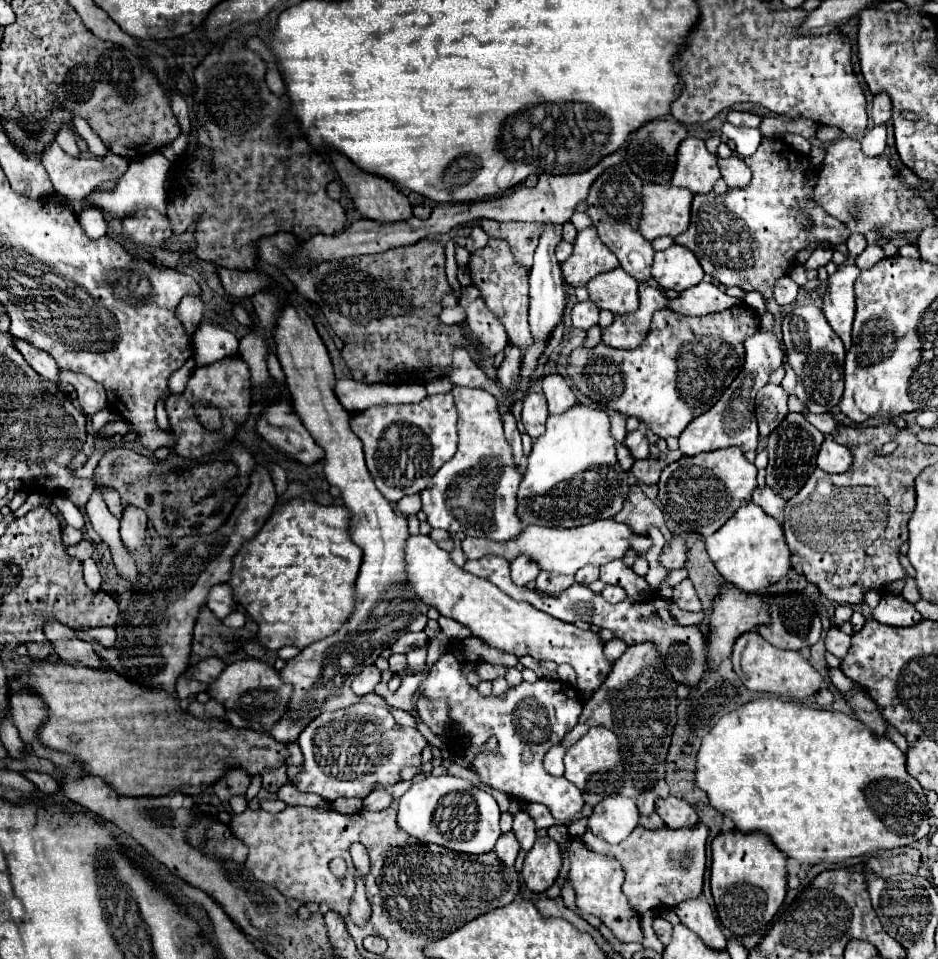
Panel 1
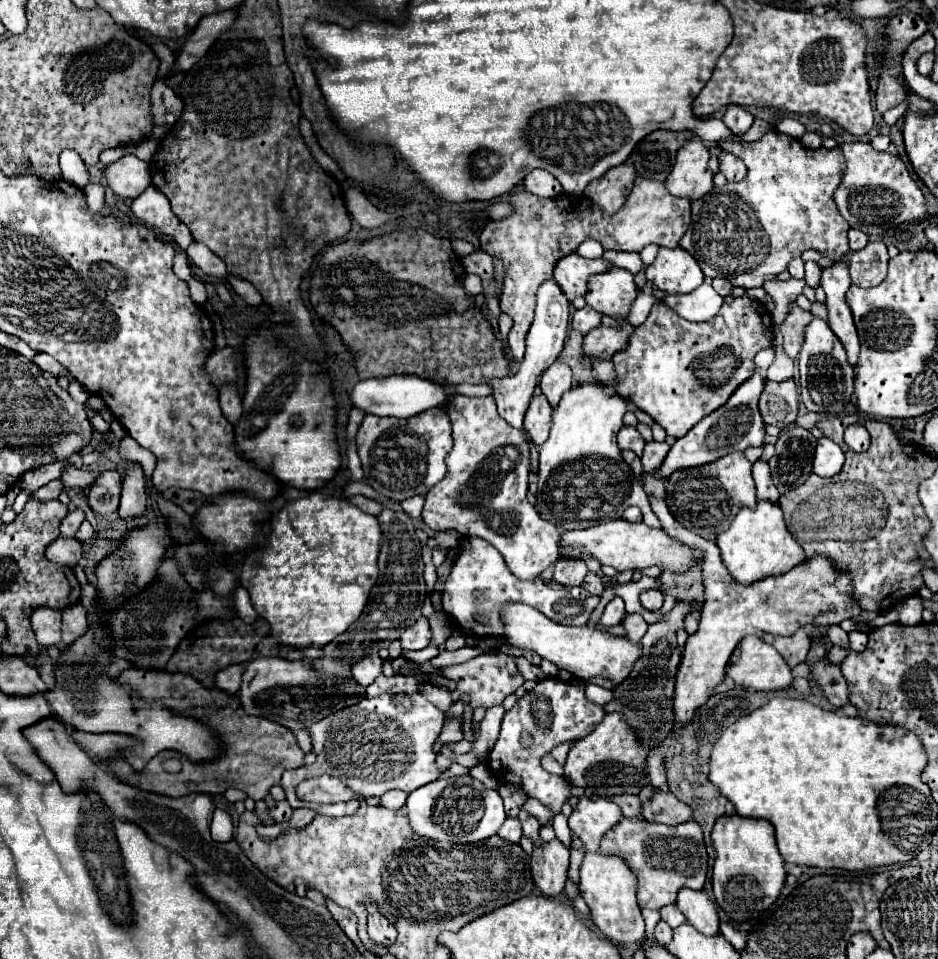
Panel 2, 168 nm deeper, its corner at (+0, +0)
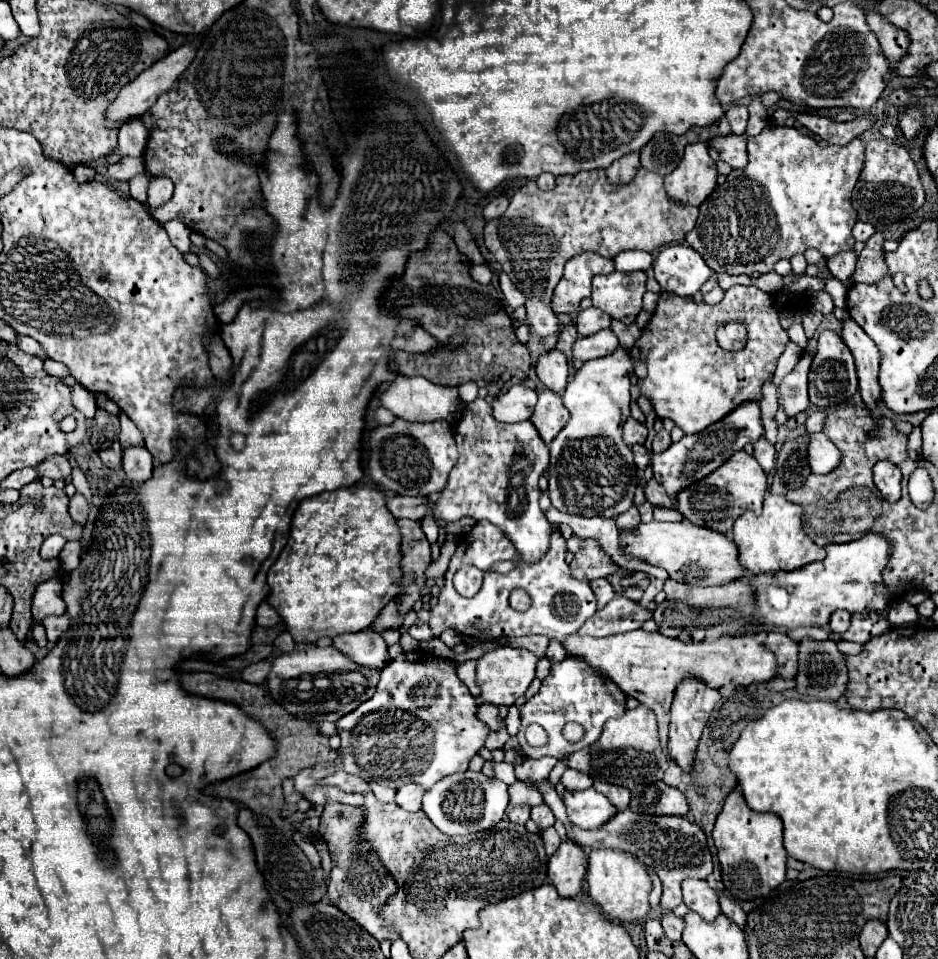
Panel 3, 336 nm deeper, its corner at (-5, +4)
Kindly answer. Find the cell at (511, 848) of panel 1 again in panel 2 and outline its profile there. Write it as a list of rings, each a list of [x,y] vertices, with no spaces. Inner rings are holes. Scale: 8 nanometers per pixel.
[[[506,818],[506,822],[502,824],[502,828],[498,830],[498,836],[506,842],[520,842],[522,838],[522,828],[520,828],[520,820],[518,818]]]

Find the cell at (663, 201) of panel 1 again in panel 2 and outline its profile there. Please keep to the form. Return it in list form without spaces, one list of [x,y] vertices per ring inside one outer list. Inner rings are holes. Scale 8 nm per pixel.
[[[636,178],[634,190],[630,194],[630,198],[626,200],[626,204],[622,206],[622,210],[618,210],[614,216],[604,216],[596,204],[592,204],[586,196],[562,196],[562,198],[538,198],[526,190],[518,190],[510,196],[510,202],[516,204],[516,212],[500,222],[488,222],[480,234],[480,246],[484,252],[488,252],[490,256],[498,256],[504,262],[506,268],[506,276],[504,276],[504,288],[502,288],[502,298],[500,298],[500,310],[504,314],[508,314],[512,318],[512,330],[508,334],[508,346],[510,346],[510,354],[512,354],[512,362],[522,362],[524,356],[524,340],[526,340],[526,332],[532,324],[532,316],[534,316],[534,304],[536,304],[536,290],[540,286],[542,280],[546,280],[552,274],[554,264],[564,258],[566,254],[574,252],[576,246],[586,240],[586,238],[594,238],[598,240],[604,248],[612,248],[612,250],[622,250],[622,252],[640,252],[644,246],[648,244],[658,244],[658,246],[666,246],[666,248],[676,248],[678,240],[682,238],[682,234],[686,232],[688,224],[690,224],[690,200],[688,198],[676,198],[672,196],[666,186],[662,182],[654,182],[654,180],[644,180],[644,178]]]

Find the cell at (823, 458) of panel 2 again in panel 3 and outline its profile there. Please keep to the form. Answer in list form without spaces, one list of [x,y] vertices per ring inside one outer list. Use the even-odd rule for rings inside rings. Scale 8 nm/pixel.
[[[823,432],[811,434],[807,444],[807,460],[809,460],[811,472],[829,474],[839,466],[839,450],[835,444],[829,442],[829,438]]]

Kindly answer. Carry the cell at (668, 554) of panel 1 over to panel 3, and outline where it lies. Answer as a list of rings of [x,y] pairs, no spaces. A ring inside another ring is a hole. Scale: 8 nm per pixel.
[[[583,540],[579,552],[575,554],[571,562],[571,572],[577,580],[593,580],[593,578],[603,578],[612,575],[621,568],[611,558],[607,552],[601,548],[597,540]]]

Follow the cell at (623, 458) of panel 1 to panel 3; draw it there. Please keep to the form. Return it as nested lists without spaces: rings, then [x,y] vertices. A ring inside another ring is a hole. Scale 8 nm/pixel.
[[[635,444],[631,450],[633,450],[633,456],[635,456],[635,464],[637,464],[637,468],[645,470],[647,464],[649,464],[649,450],[647,450],[645,446],[639,446],[639,444]]]

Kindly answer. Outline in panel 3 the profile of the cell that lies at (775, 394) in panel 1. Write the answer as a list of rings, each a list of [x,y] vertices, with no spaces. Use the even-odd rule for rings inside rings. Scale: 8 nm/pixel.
[[[803,352],[801,360],[797,362],[797,366],[783,378],[783,382],[779,386],[779,392],[781,392],[779,404],[785,408],[787,416],[795,416],[795,414],[803,412],[809,406],[807,374],[809,374],[811,360],[813,360],[813,354],[811,352]]]

